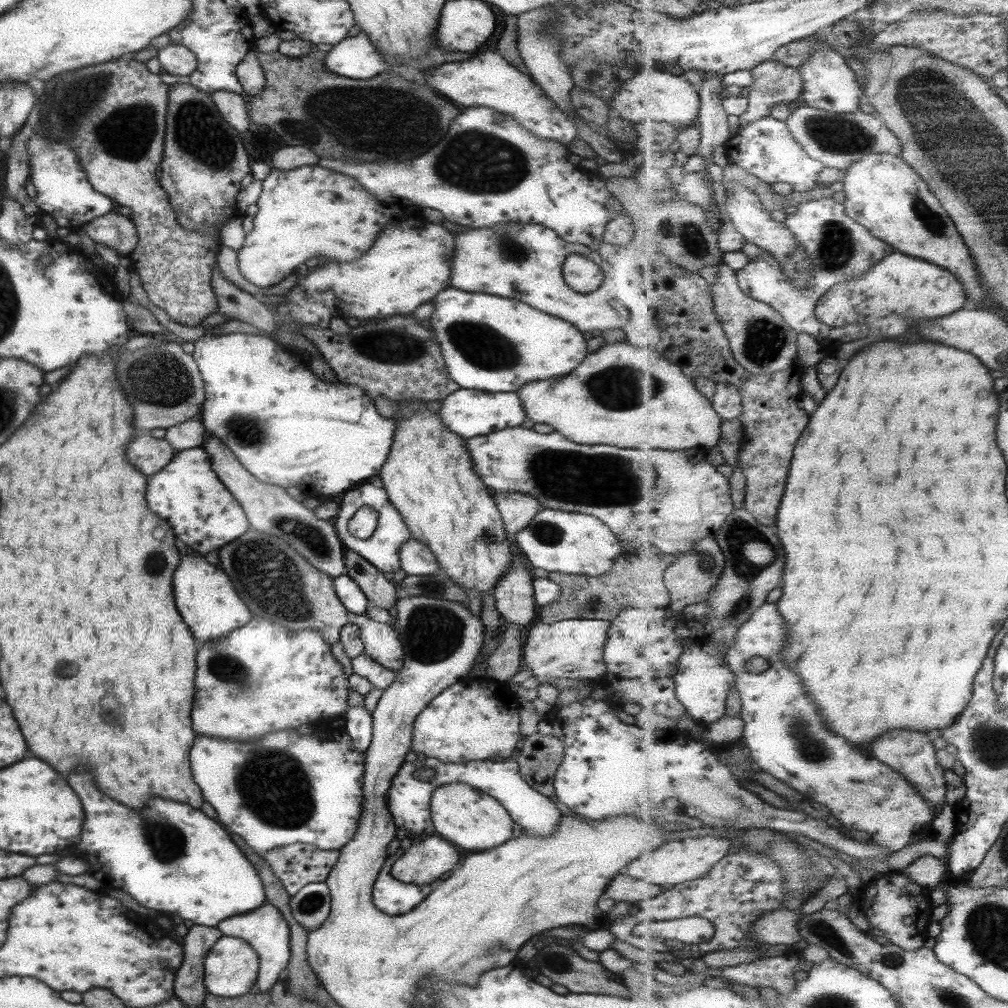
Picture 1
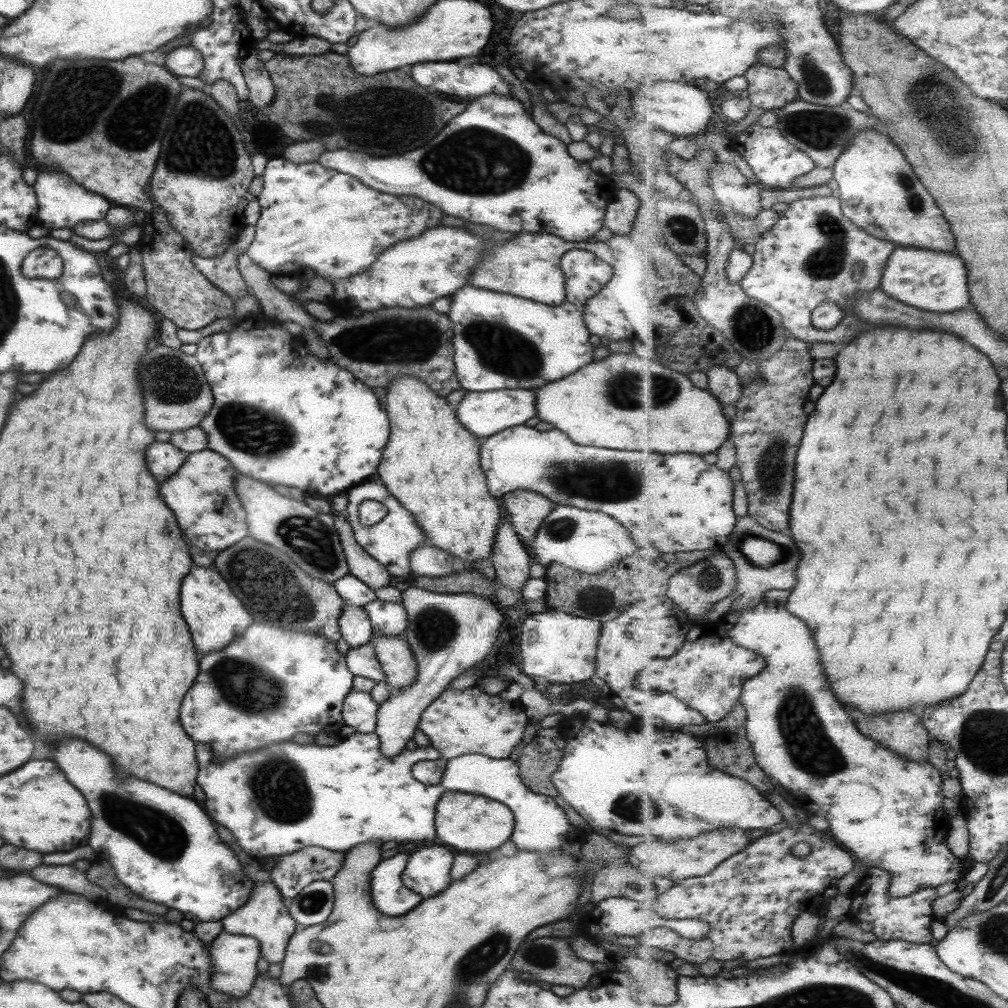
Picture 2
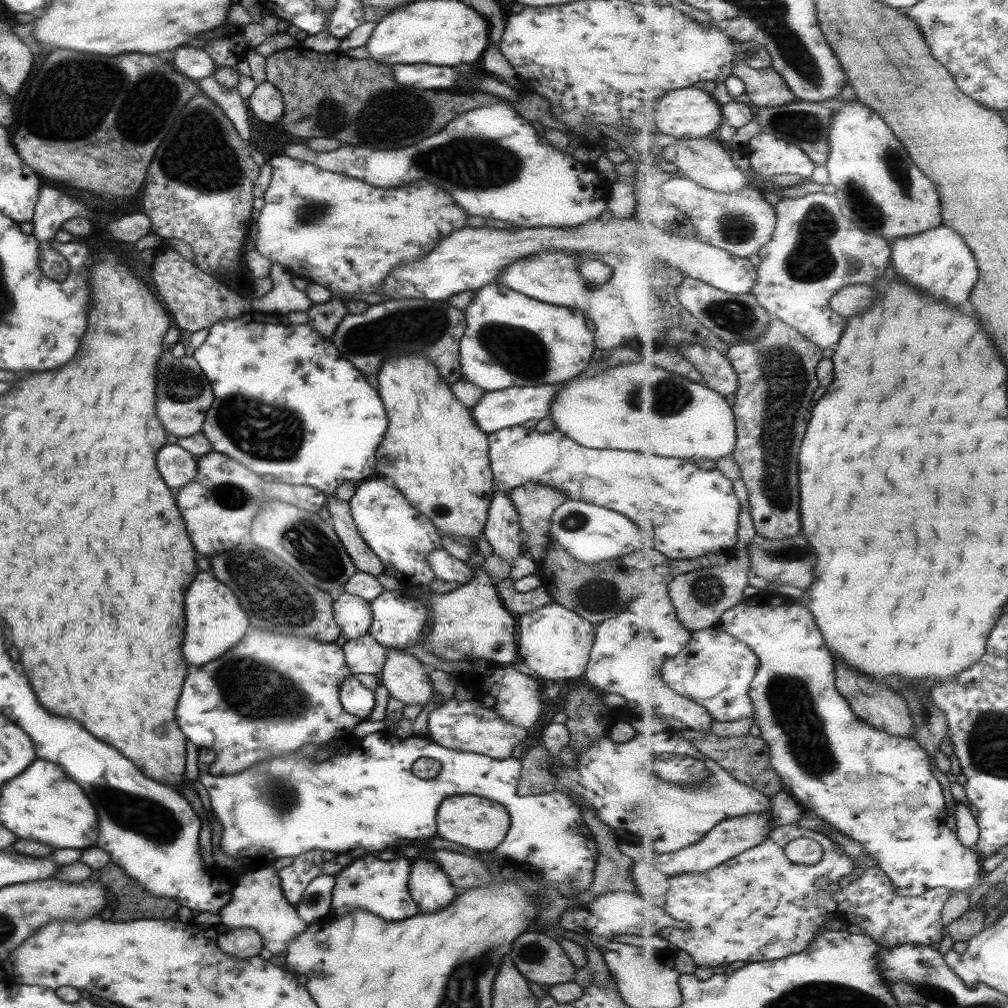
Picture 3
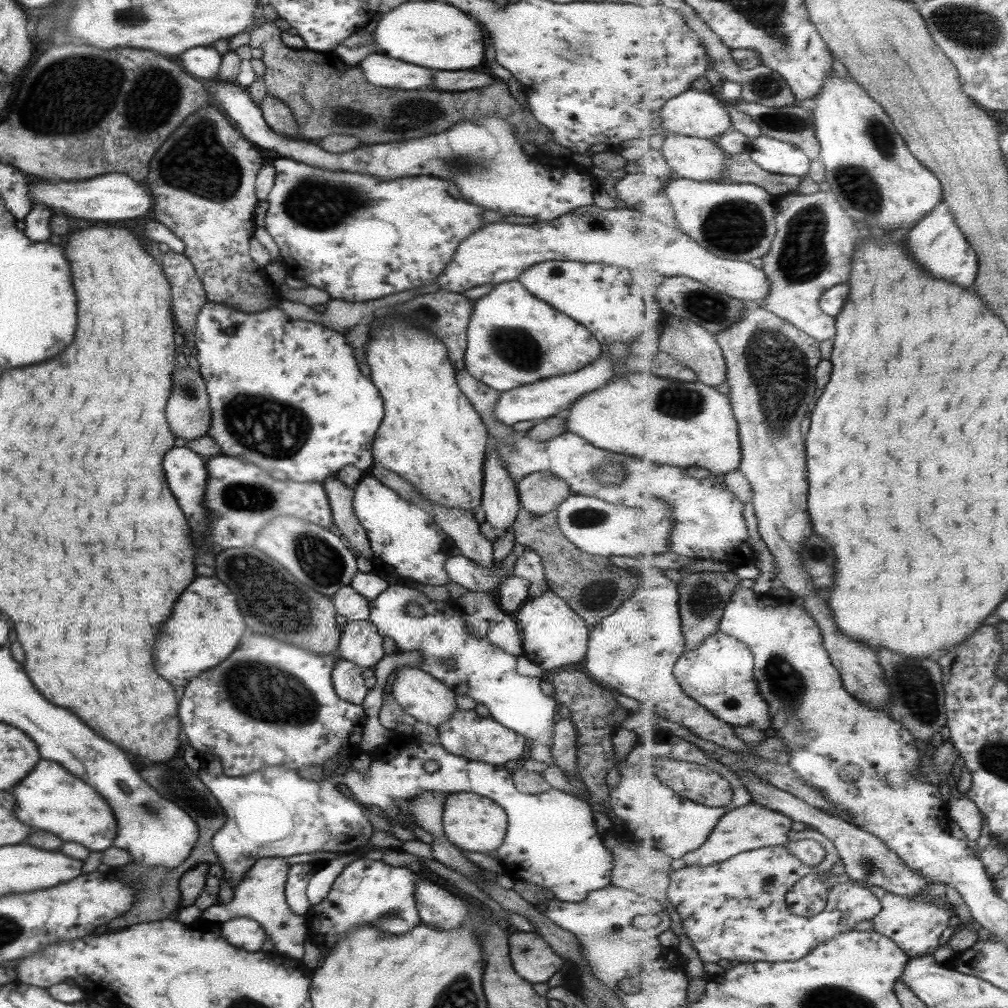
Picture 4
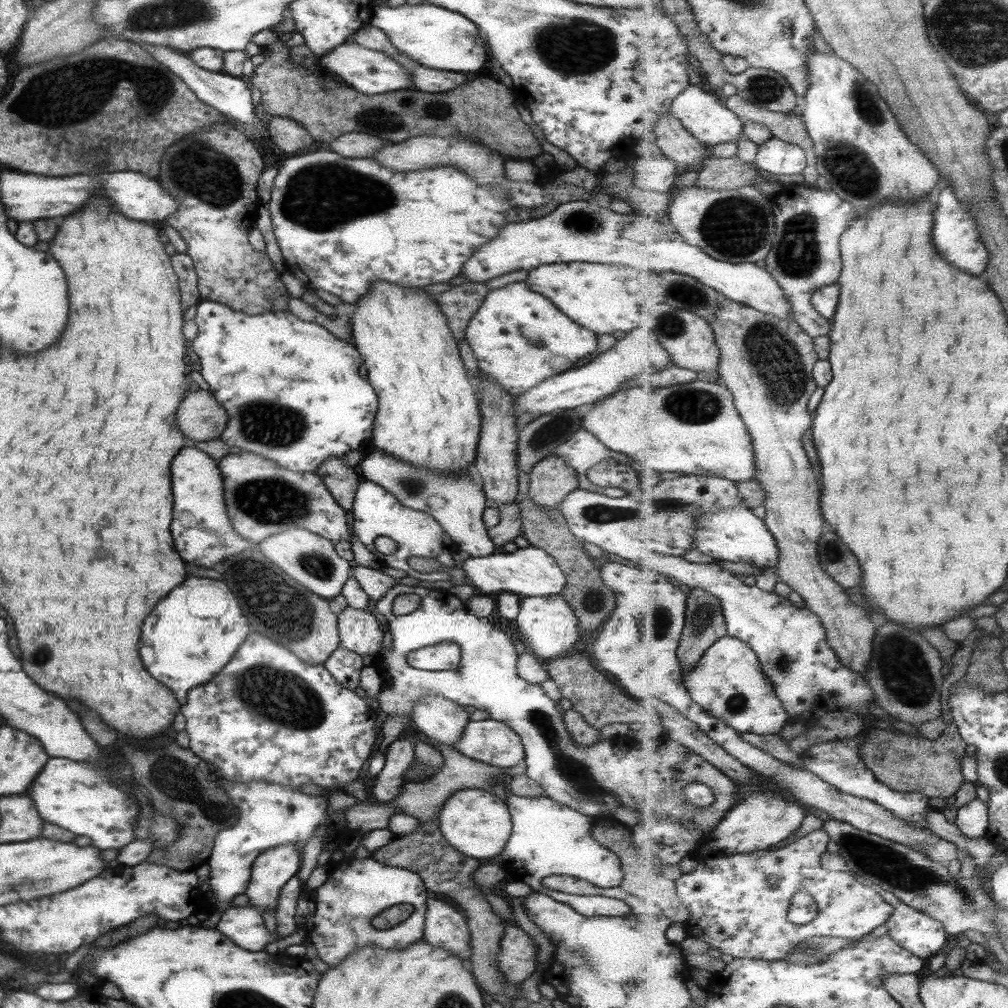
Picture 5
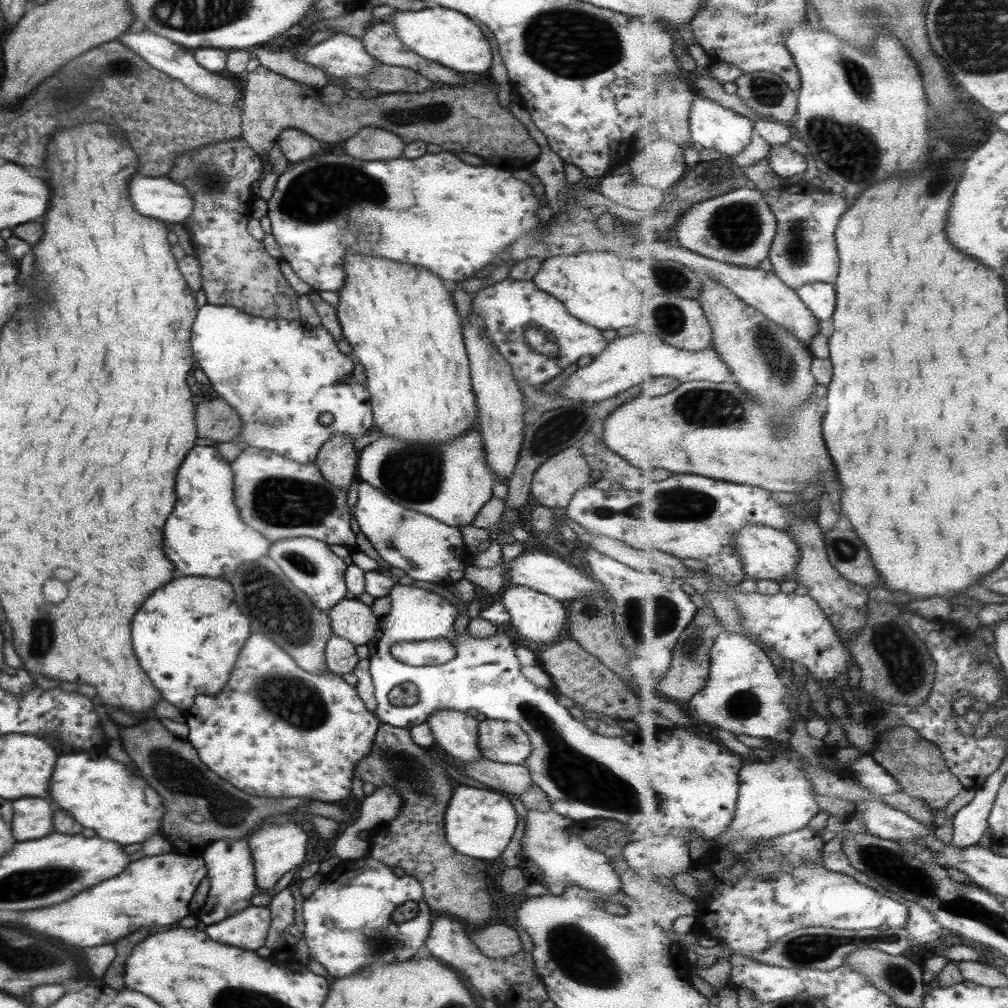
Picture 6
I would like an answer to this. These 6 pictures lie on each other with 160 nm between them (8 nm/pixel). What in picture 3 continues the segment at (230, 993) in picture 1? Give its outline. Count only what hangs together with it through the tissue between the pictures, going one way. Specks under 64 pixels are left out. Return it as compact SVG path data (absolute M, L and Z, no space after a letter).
M219 928L216 938L217 946L223 954L229 954L231 958L245 960L258 956L262 948L262 940L259 934L251 928L241 930L227 930Z

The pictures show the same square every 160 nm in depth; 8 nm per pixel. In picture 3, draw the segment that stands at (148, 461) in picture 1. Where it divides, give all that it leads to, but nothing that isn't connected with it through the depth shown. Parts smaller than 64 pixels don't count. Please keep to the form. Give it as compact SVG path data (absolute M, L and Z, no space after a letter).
M169 444L157 452L157 470L169 488L179 489L195 479L196 458L176 444Z

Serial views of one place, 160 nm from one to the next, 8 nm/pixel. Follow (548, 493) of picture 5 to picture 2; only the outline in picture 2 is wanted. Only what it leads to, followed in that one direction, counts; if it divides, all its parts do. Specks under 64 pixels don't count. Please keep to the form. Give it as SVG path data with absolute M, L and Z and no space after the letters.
M513 490L499 499L502 510L508 514L510 523L523 545L529 546L541 521L555 506L548 498L533 491Z

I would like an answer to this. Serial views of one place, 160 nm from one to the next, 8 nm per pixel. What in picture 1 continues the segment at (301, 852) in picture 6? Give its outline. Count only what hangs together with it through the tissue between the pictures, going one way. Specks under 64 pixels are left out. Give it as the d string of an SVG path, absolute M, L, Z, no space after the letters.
M261 904L259 908L221 920L215 927L222 936L240 938L251 945L258 957L258 973L255 981L255 988L261 993L269 992L272 987L283 975L290 958L289 948L289 928L283 916L275 910L271 904Z

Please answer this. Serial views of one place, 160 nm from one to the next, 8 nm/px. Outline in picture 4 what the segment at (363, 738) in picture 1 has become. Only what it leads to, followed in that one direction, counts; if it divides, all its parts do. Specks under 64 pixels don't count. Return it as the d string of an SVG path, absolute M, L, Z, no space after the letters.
M337 659L330 675L336 695L344 701L361 705L367 692L362 677L362 669L358 664L345 659Z

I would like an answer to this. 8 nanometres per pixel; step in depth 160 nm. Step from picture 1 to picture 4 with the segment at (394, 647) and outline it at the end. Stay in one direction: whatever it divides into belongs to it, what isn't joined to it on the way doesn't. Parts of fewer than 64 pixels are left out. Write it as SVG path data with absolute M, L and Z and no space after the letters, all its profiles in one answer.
M399 667L399 673L390 688L391 696L405 714L409 714L416 718L417 722L423 722L429 726L439 726L442 722L449 720L457 708L455 694L449 690L449 687L416 667Z

